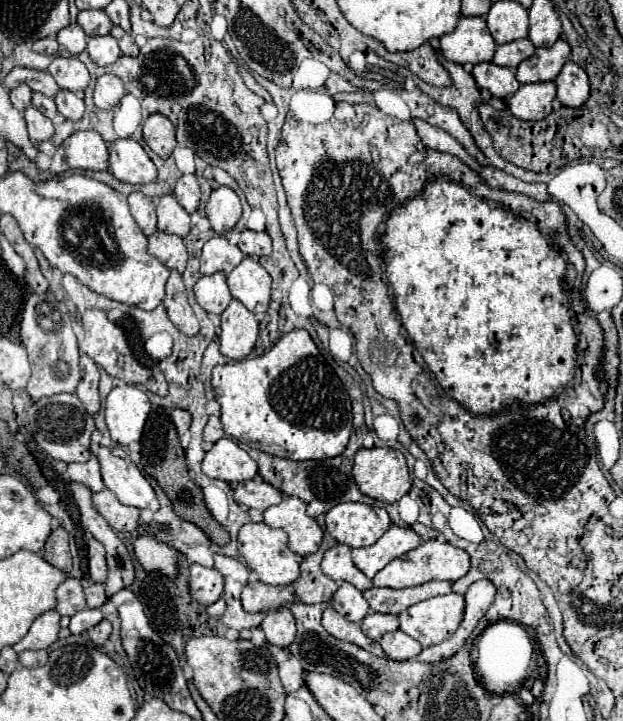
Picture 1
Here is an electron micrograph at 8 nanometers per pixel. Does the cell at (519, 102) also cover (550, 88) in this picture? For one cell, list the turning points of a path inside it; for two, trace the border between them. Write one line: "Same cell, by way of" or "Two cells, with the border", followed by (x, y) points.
Same cell, by way of (532, 92)

